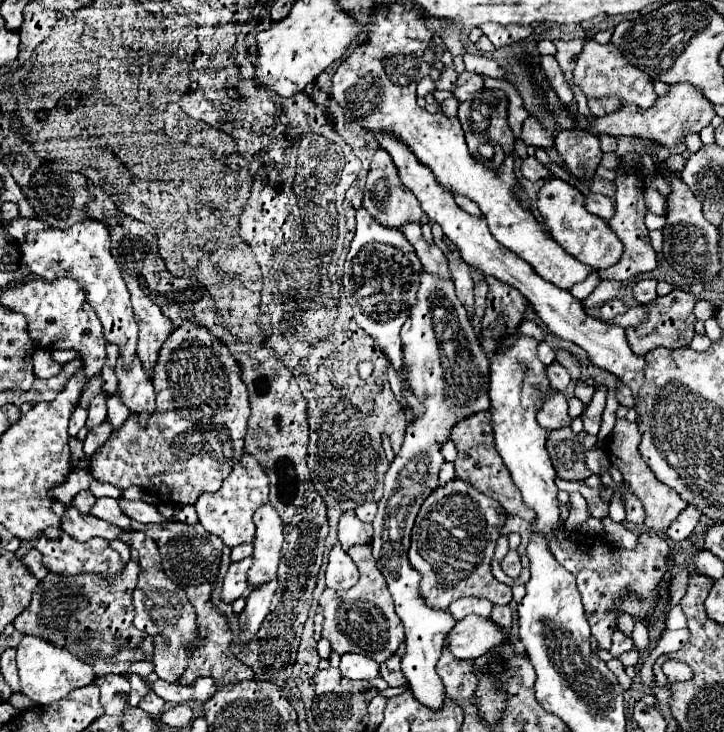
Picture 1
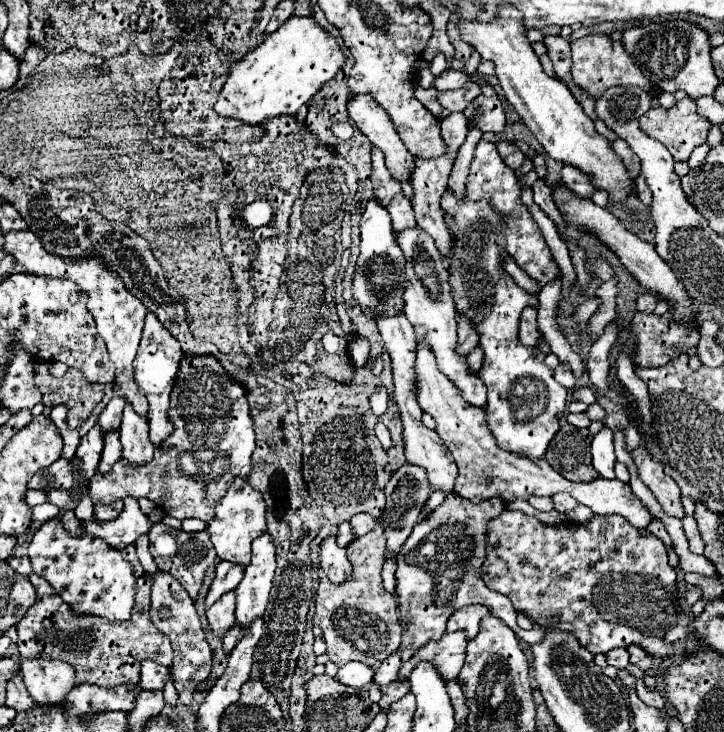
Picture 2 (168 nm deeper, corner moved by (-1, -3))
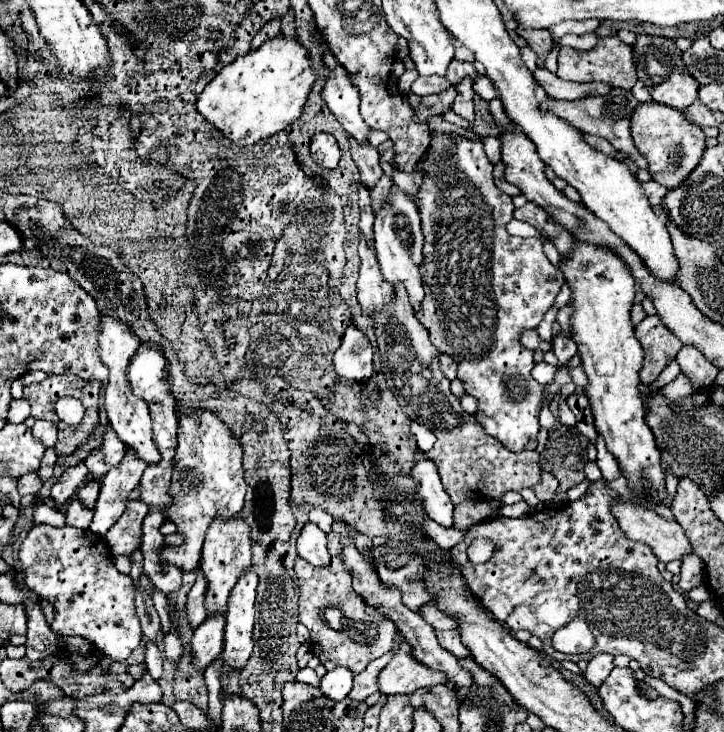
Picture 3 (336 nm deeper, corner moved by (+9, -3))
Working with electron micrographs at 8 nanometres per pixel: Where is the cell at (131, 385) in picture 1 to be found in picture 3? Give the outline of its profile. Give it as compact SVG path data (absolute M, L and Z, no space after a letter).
M126 450L120 466L110 468L110 472L102 480L100 496L94 510L94 520L90 524L90 530L94 534L104 536L110 530L110 526L120 520L120 516L126 510L128 496L138 486L144 468L146 464L138 460L130 450Z

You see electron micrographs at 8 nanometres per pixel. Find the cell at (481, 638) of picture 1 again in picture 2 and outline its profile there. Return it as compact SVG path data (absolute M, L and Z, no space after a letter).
M446 632L440 640L432 640L426 646L422 646L402 668L398 678L408 678L410 670L418 664L418 660L430 660L436 670L442 674L444 680L458 678L460 668L464 664L464 652L466 652L468 638L464 632Z

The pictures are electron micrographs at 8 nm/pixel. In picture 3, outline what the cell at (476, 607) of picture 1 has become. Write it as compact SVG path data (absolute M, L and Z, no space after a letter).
M454 628L454 630L448 630L448 632L436 632L436 636L438 636L440 646L446 648L446 650L448 650L450 654L454 654L456 658L466 658L466 656L470 654L468 648L462 646L462 642L460 642L460 634L458 634L456 628Z

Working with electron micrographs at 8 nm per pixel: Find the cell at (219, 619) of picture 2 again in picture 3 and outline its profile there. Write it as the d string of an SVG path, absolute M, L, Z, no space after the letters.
M210 616L192 636L192 664L196 670L206 670L216 658L220 658L224 640L224 618Z

